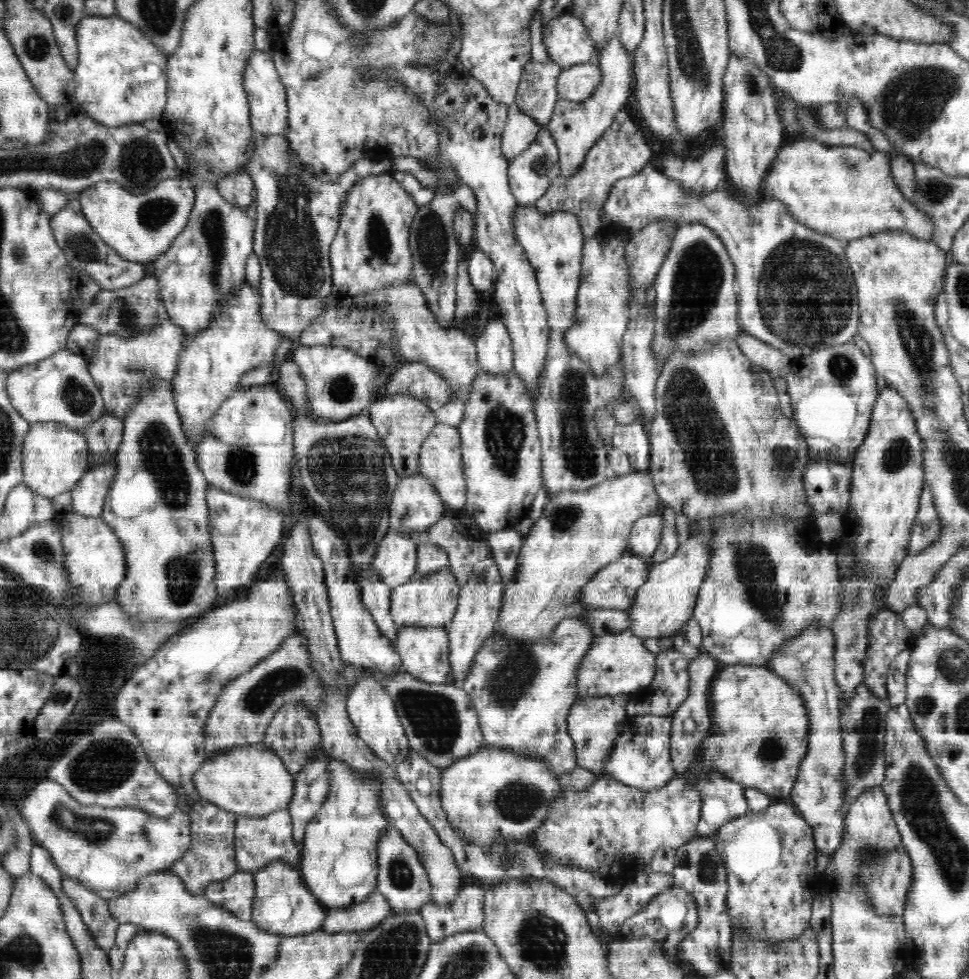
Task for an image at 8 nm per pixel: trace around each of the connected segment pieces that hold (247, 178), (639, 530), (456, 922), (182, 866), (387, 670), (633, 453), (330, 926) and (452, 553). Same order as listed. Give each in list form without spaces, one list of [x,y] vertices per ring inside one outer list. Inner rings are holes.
[[[236,172],[234,176],[224,176],[216,185],[220,196],[240,208],[254,208],[256,189],[252,177],[247,172]]]
[[[646,515],[639,518],[630,532],[629,552],[650,559],[658,548],[662,534],[662,517]]]
[[[465,885],[450,907],[440,907],[430,900],[420,908],[426,932],[433,942],[466,931],[475,931],[484,924],[485,890],[482,885]]]
[[[199,800],[191,806],[191,846],[180,860],[174,862],[171,872],[182,879],[184,887],[195,896],[205,895],[208,884],[226,879],[239,872],[235,852],[235,824],[239,815],[224,810],[210,801]]]
[[[312,517],[308,522],[311,545],[316,556],[322,560],[324,569],[324,582],[328,589],[330,614],[338,639],[338,650],[345,664],[354,667],[363,667],[373,670],[383,676],[404,673],[402,659],[396,647],[388,637],[380,633],[368,609],[362,604],[361,592],[357,583],[357,569],[350,560],[347,544],[342,536],[338,536],[334,529],[320,517]]]
[[[643,422],[617,424],[611,445],[629,456],[632,471],[643,471],[651,466],[651,442]]]
[[[372,892],[367,900],[347,909],[328,910],[321,930],[328,934],[339,932],[363,933],[378,926],[392,912],[385,897]]]
[[[463,508],[447,510],[444,516],[428,530],[409,533],[408,535],[410,540],[413,540],[416,545],[432,543],[446,551],[446,554],[449,556],[449,567],[452,569],[456,577],[456,583],[460,585],[460,588],[468,582],[471,572],[474,570],[474,565],[490,555],[490,547],[488,547],[488,541],[486,541],[487,533],[474,524],[470,515]]]

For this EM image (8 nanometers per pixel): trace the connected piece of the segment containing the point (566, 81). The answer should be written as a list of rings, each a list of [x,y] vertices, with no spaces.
[[[595,61],[563,68],[557,78],[558,96],[572,102],[586,101],[598,88],[600,78],[602,71]]]

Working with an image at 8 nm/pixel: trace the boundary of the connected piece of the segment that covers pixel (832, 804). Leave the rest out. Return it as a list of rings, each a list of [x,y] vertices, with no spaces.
[[[814,622],[806,631],[786,640],[780,650],[773,653],[765,666],[790,683],[794,687],[794,691],[798,691],[802,695],[802,700],[806,701],[806,712],[808,712],[808,721],[810,721],[808,752],[802,759],[797,781],[794,783],[788,799],[794,804],[800,815],[806,819],[806,823],[812,827],[817,851],[830,856],[840,849],[845,836],[843,820],[845,814],[842,814],[841,807],[844,806],[846,794],[846,787],[842,780],[842,768],[844,768],[844,749],[842,749],[844,741],[840,722],[842,694],[835,681],[834,634],[830,628],[817,626],[817,622]]]

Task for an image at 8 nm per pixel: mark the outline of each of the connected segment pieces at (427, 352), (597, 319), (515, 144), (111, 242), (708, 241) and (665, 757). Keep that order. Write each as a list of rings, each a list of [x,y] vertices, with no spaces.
[[[413,278],[399,285],[350,297],[353,297],[355,306],[361,310],[385,314],[385,321],[390,322],[389,327],[393,330],[391,344],[395,357],[399,357],[402,362],[426,364],[443,376],[453,389],[453,396],[451,401],[442,405],[442,408],[434,410],[434,415],[437,423],[442,422],[458,428],[464,420],[465,404],[470,398],[470,390],[474,386],[476,375],[480,372],[475,340],[465,334],[461,328],[442,328],[428,308],[426,297]]]
[[[606,224],[588,240],[585,241],[583,256],[581,262],[580,288],[576,296],[576,312],[574,312],[574,324],[564,333],[559,333],[564,337],[568,350],[571,354],[576,354],[587,361],[589,368],[592,368],[593,374],[601,377],[606,374],[606,370],[614,368],[622,356],[622,336],[628,328],[632,312],[630,312],[630,267],[624,257],[624,248],[628,244],[628,235],[625,228]]]
[[[512,103],[507,112],[507,121],[502,131],[503,154],[512,160],[526,151],[526,148],[534,142],[541,128],[534,118],[520,111],[516,103]]]
[[[174,177],[162,180],[143,195],[136,195],[118,183],[104,181],[82,190],[77,196],[90,226],[108,246],[124,260],[147,263],[166,252],[187,227],[196,193],[190,178]]]
[[[686,223],[678,226],[665,262],[659,268],[652,284],[655,327],[652,348],[658,361],[658,371],[677,351],[698,355],[714,342],[726,338],[737,338],[742,332],[738,322],[738,293],[736,267],[728,255],[722,239],[702,223]]]
[[[648,713],[628,716],[622,722],[620,736],[614,740],[614,748],[602,771],[616,781],[637,789],[654,790],[666,786],[677,774],[670,752],[671,724],[671,715],[656,716]]]

